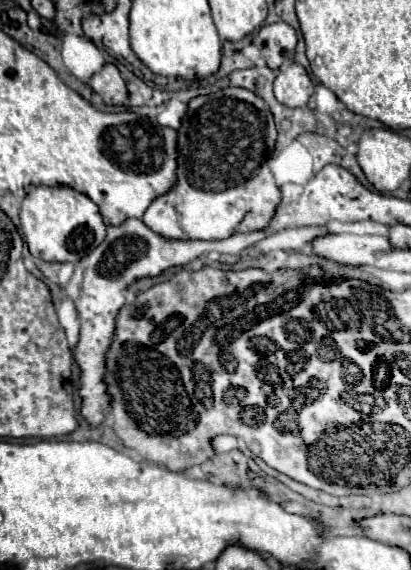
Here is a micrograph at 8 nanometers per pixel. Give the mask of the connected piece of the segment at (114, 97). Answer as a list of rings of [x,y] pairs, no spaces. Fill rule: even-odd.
[[[106,64],[100,72],[96,72],[88,86],[104,100],[104,104],[124,104],[128,100],[128,90],[126,84],[114,64]]]

